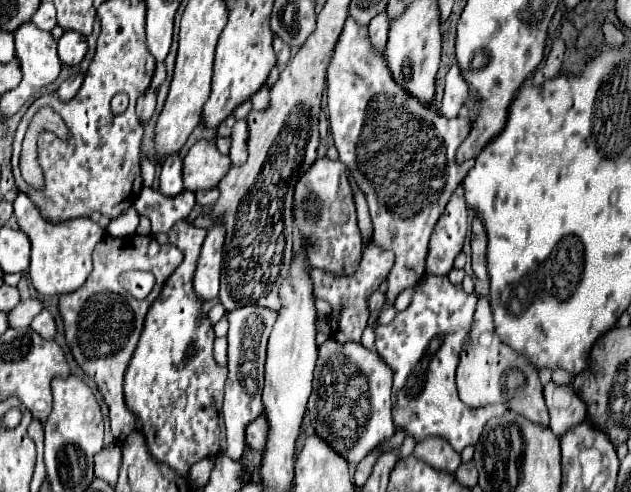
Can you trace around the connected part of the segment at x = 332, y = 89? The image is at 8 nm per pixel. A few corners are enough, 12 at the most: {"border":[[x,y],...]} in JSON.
{"border":[[347,19],[329,127],[393,251],[387,305],[475,159],[471,123],[415,101]]}

